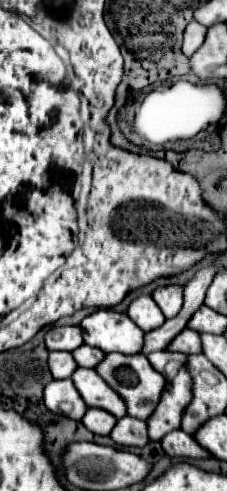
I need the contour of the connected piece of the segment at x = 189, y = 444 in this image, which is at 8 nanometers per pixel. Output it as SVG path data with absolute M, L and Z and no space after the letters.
M181 429L167 433L161 439L161 445L169 457L187 457L187 459L209 459L211 457L211 453L207 449L203 449L195 441L193 435L187 435Z

